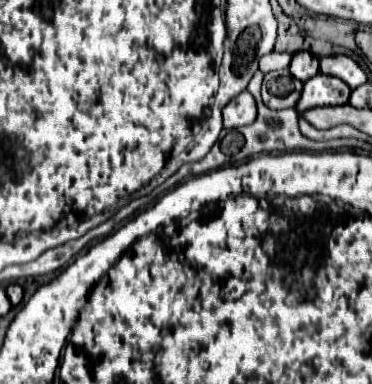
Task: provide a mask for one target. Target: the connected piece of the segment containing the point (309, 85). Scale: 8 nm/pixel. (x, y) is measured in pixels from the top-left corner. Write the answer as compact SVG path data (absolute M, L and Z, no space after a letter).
M317 73L303 85L301 99L297 101L295 109L299 113L313 109L313 107L327 107L327 105L345 105L349 101L351 89L339 77Z

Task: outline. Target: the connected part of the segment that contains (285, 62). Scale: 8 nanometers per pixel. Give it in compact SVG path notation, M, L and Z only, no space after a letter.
M271 51L267 55L263 55L259 59L259 69L263 73L267 71L273 71L273 69L285 69L289 67L289 61L291 61L291 55L289 53L277 53L277 51Z

